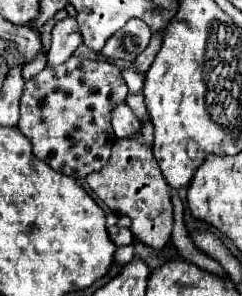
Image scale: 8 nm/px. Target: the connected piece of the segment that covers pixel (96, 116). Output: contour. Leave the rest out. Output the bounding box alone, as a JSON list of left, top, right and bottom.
[17,57,127,179]

